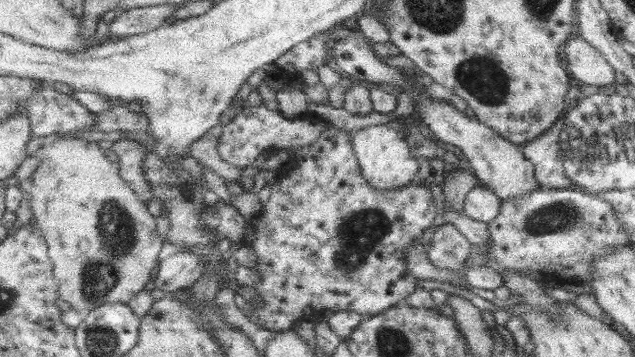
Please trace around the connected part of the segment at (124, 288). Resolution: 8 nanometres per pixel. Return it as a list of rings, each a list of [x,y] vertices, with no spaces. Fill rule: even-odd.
[[[65,134],[63,137],[57,138],[52,143],[45,144],[37,153],[41,154],[41,167],[32,175],[32,188],[30,194],[32,196],[31,209],[34,212],[34,221],[37,226],[46,235],[50,245],[50,254],[55,263],[56,277],[60,281],[60,292],[63,299],[79,313],[86,316],[98,307],[103,307],[105,304],[113,302],[128,304],[138,293],[147,289],[153,269],[160,266],[159,257],[161,257],[161,249],[165,245],[165,237],[159,235],[159,223],[157,223],[157,213],[153,206],[147,205],[141,201],[140,196],[133,191],[130,183],[121,175],[118,163],[113,163],[105,150],[99,145],[99,137],[95,142],[89,143],[85,139],[80,139],[80,136],[75,137],[75,134]]]

